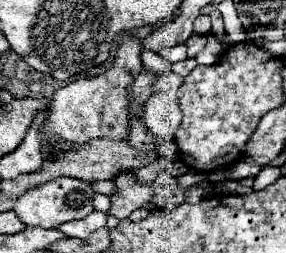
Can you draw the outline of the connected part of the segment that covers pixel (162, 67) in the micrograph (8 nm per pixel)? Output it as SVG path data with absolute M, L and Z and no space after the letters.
M142 52L142 62L144 62L144 68L148 68L156 74L170 72L170 64L158 52Z

